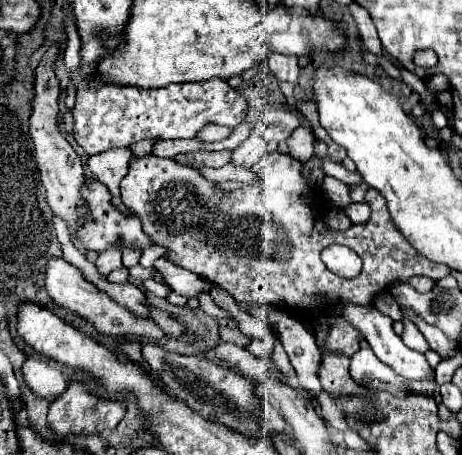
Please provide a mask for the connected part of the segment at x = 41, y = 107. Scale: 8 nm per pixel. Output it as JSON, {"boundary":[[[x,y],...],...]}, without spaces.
{"boundary":[[[53,44],[51,48],[47,48],[45,56],[41,58],[39,66],[35,68],[35,100],[33,100],[33,114],[29,120],[29,132],[31,132],[33,144],[35,144],[35,160],[37,160],[37,168],[41,174],[41,182],[47,190],[49,206],[55,210],[55,214],[61,220],[65,220],[69,224],[71,240],[77,242],[77,230],[83,222],[91,220],[91,212],[79,210],[79,206],[85,204],[85,200],[81,198],[81,190],[85,184],[81,158],[77,156],[77,152],[69,146],[69,142],[65,140],[65,136],[57,128],[57,114],[59,114],[57,98],[61,94],[59,80],[57,80],[55,70],[53,70],[57,56],[59,56],[59,44]]]}

